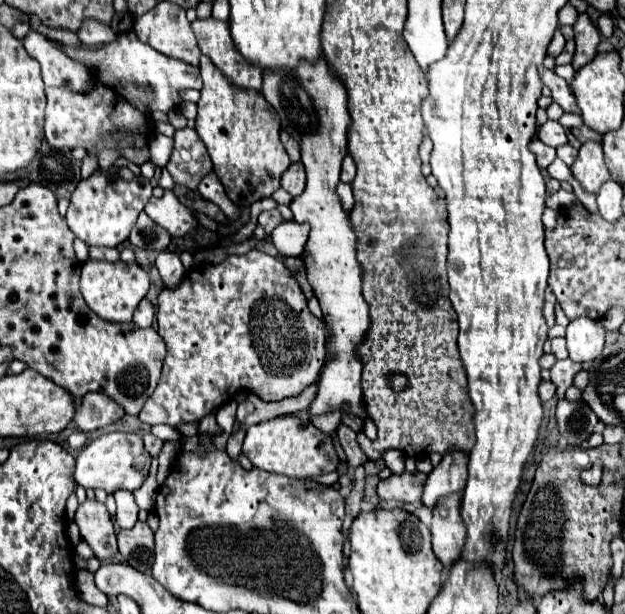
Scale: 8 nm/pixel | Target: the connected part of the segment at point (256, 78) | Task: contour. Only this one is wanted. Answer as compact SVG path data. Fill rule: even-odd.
M209 17L193 21L191 27L203 55L211 59L211 63L225 75L229 83L243 89L261 91L263 71L259 71L259 67L243 63L243 57L239 55L239 51L235 51L235 45L231 43L227 21L217 21Z

